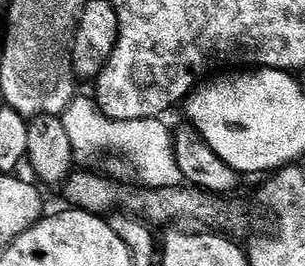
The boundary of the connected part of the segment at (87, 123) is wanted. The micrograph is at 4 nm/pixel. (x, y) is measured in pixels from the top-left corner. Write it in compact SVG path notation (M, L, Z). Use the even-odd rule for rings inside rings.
M76 94L60 119L79 153L86 158L106 156L104 166L114 179L135 184L138 190L168 190L185 183L174 156L173 129L159 117L112 120L102 112L95 97Z

